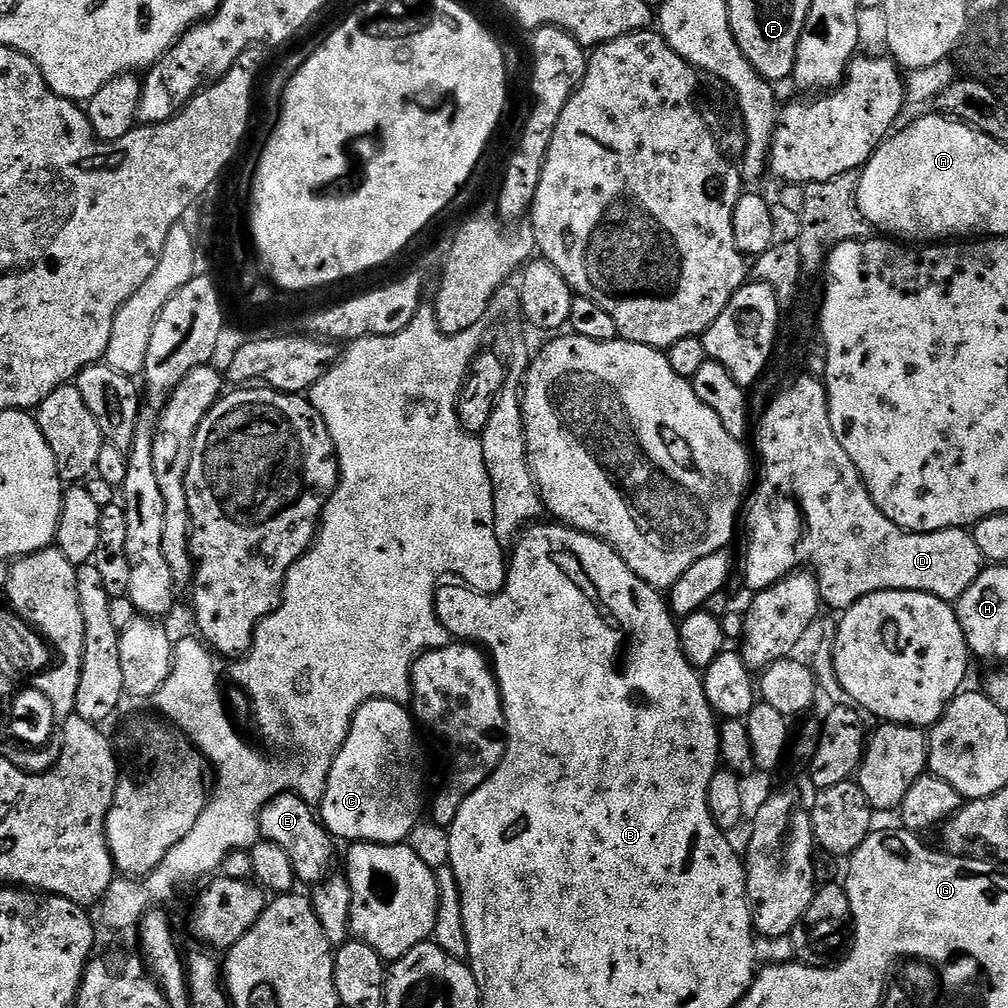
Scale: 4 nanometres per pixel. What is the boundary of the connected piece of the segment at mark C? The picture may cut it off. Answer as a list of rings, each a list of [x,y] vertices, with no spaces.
[[[371,700],[356,711],[350,730],[346,734],[346,742],[338,750],[338,754],[330,766],[326,790],[318,805],[319,819],[337,841],[348,840],[347,842],[359,842],[361,844],[403,844],[417,824],[421,823],[420,811],[423,808],[425,811],[426,800],[424,804],[424,768],[420,765],[420,740],[416,737],[416,728],[418,732],[418,724],[413,713],[405,705],[393,700]]]

